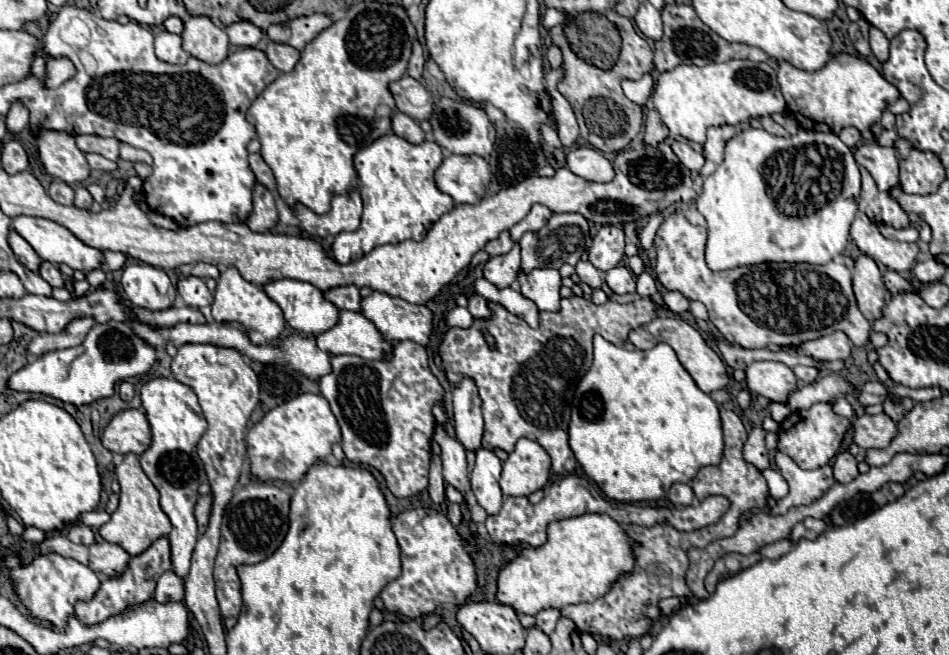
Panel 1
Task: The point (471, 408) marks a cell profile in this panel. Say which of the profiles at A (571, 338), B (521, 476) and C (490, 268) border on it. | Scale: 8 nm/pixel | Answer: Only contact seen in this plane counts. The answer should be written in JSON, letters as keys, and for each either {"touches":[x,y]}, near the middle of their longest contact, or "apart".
{"A":{"touches":[480,404]},"B":"apart","C":"apart"}

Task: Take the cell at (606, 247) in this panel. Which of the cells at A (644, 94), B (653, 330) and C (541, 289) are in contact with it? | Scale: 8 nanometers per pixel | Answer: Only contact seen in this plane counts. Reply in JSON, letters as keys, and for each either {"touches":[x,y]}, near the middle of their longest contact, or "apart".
{"A":"apart","B":"apart","C":"apart"}

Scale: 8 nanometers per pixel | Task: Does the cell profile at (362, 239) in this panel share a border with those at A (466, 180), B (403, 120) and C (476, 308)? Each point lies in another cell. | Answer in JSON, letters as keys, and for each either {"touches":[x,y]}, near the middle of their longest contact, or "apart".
{"A":{"touches":[438,186]},"B":{"touches":[406,139]},"C":"apart"}

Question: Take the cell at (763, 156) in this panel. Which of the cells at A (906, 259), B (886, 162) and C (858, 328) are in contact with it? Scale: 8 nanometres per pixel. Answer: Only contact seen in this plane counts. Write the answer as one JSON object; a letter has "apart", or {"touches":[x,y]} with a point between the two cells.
{"A":{"touches":[851,225]},"B":{"touches":[855,160]},"C":{"touches":[757,263]}}

